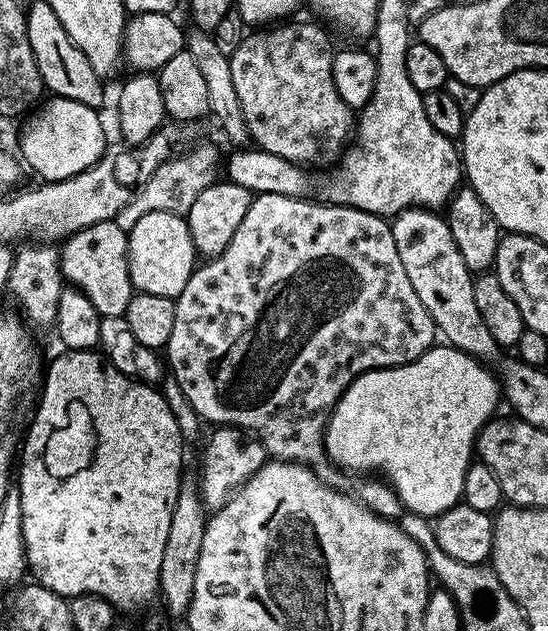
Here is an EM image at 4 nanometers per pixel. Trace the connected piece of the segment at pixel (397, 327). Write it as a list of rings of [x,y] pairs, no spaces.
[[[260,193],[252,200],[249,211],[245,211],[245,219],[241,219],[241,227],[237,227],[237,231],[233,231],[233,239],[229,239],[229,247],[196,267],[191,272],[189,283],[185,283],[185,291],[181,291],[181,295],[175,298],[177,316],[173,318],[173,335],[169,335],[165,361],[170,376],[179,384],[181,391],[185,391],[185,399],[189,399],[193,411],[197,411],[204,422],[212,421],[215,427],[242,429],[262,443],[268,458],[305,465],[331,488],[346,491],[378,517],[399,519],[399,516],[404,516],[405,510],[386,480],[352,479],[328,462],[323,452],[323,431],[327,428],[327,418],[331,416],[332,407],[358,373],[370,369],[388,369],[417,360],[425,350],[436,344],[437,330],[429,311],[425,311],[421,299],[417,299],[417,291],[413,291],[409,275],[405,275],[405,266],[401,263],[401,255],[397,255],[397,243],[393,243],[393,231],[388,218],[366,213],[352,205],[328,205],[311,200],[268,193]]]

